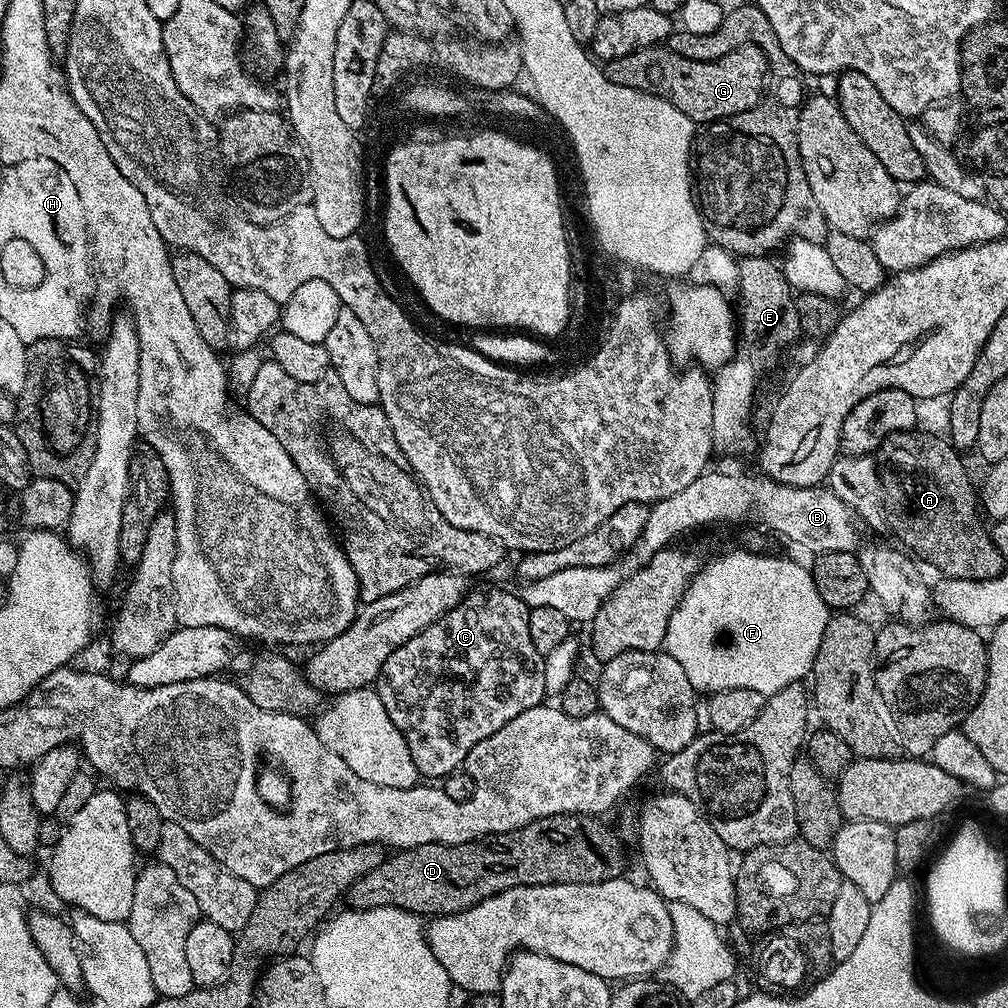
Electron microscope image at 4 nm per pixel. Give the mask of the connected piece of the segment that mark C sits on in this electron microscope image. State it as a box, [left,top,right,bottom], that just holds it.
[374,590,545,777]

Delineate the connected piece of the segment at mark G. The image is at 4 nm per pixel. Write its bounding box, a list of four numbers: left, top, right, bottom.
[603,44,769,126]

